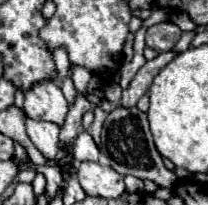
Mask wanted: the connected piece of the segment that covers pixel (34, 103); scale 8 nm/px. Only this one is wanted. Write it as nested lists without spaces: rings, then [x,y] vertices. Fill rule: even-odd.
[[[42,82],[34,84],[34,88],[24,94],[24,114],[62,126],[68,114],[68,104],[54,82]]]

